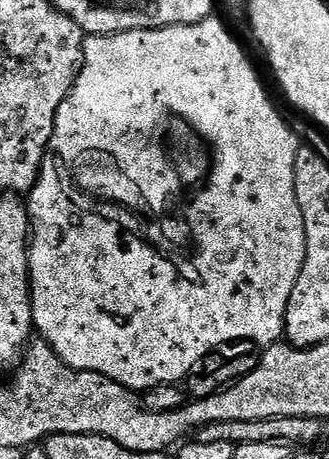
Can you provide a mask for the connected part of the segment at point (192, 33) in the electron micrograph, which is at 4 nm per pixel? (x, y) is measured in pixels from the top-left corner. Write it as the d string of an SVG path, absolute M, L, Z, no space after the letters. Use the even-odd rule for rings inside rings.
M208 18L196 24L178 24L168 28L146 28L145 30L133 30L132 32L118 32L112 36L87 36L83 41L83 69L79 72L77 82L73 90L61 102L61 110L57 110L57 118L53 126L53 138L51 146L47 149L47 157L43 160L43 169L39 171L38 182L31 187L29 199L25 207L29 217L29 247L27 249L27 261L29 262L29 274L31 275L31 309L35 319L33 328L58 356L63 359L71 368L76 368L82 372L96 372L121 386L132 390L146 390L158 384L178 385L186 381L189 370L205 358L217 346L228 344L234 340L251 340L260 346L270 346L278 344L284 339L283 327L285 326L285 314L289 306L289 294L293 294L293 286L297 286L297 278L303 269L303 263L307 257L307 235L305 234L305 222L301 218L301 206L297 206L297 194L295 193L295 163L297 154L301 147L301 141L291 133L291 128L279 117L277 109L271 105L271 100L267 97L267 92L263 89L263 84L259 81L259 76L255 73L253 65L247 61L247 56L243 53L243 48L227 33L227 28L216 18ZM163 116L183 116L186 120L192 120L196 126L203 128L207 136L211 136L211 141L215 143L215 148L219 148L219 168L215 172L215 180L211 180L211 188L199 196L199 201L189 210L185 210L175 201L174 191L171 188L171 175L169 169L165 167L163 156L157 146L153 146L153 129L155 123Z

